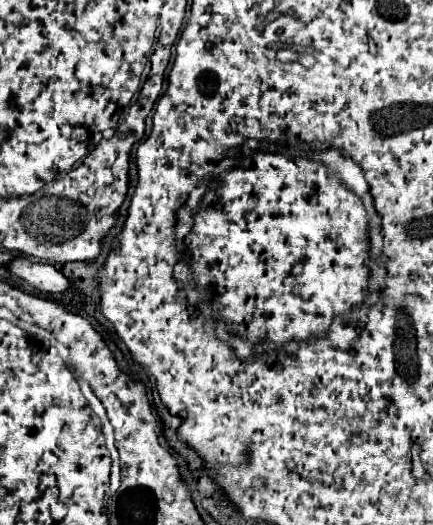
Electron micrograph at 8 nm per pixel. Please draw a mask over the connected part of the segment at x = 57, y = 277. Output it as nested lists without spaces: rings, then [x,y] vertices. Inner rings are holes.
[[[16,258],[10,266],[10,272],[20,276],[22,280],[30,282],[34,288],[38,288],[40,292],[48,292],[48,294],[60,294],[72,288],[70,280],[56,270],[52,264],[42,264],[42,262],[32,262],[28,258]]]

